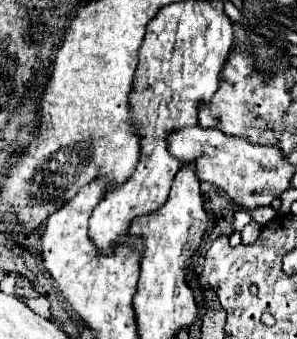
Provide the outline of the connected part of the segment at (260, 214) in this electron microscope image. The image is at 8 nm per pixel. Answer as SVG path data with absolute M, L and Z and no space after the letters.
M270 206L259 207L251 210L252 220L258 222L261 226L267 225L269 221L272 221L277 217L278 213L273 210Z

